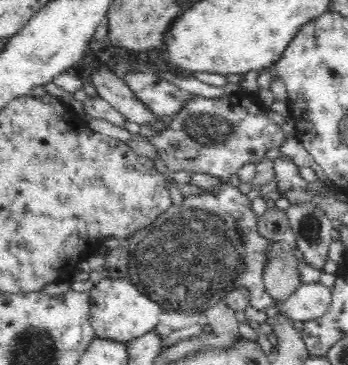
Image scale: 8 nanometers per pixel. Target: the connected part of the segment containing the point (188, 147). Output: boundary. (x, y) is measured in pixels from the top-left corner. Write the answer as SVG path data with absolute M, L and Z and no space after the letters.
M242 90L220 98L206 98L194 93L183 102L180 112L169 118L162 132L144 138L133 134L135 140L147 139L158 151L166 168L175 173L186 170L191 173L204 173L226 182L230 176L248 163L258 163L266 158L270 148L281 148L284 142L282 121L278 121L264 109L255 94Z

